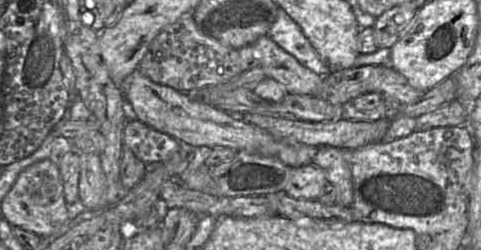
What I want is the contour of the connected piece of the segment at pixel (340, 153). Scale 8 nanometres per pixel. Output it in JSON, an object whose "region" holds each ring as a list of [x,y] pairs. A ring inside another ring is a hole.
{"region":[[[317,146],[312,163],[321,168],[337,191],[336,203],[351,206],[353,200],[353,178],[350,167],[350,149],[334,146]]]}

